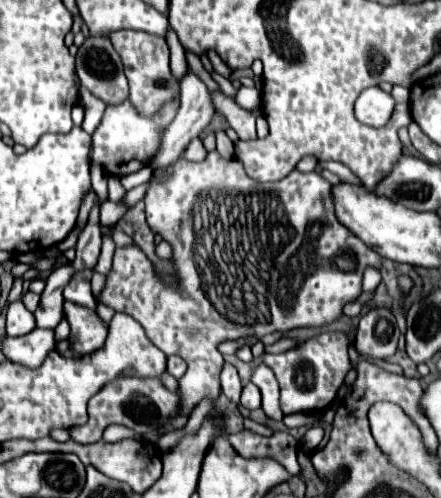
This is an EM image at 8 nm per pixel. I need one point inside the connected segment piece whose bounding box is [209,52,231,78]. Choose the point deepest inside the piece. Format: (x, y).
(220, 67)

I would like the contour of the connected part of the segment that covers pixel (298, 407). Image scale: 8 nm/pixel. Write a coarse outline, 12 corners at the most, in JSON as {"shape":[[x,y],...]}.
{"shape":[[327,332],[283,354],[263,354],[285,414],[331,404],[349,340]]}

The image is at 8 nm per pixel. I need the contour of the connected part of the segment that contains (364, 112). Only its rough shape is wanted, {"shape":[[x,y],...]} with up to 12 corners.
{"shape":[[367,88],[355,102],[361,124],[383,128],[395,100],[381,88]]}

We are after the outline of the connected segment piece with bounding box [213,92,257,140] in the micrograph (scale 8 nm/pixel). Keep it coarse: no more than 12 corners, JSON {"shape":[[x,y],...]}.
{"shape":[[221,92],[213,104],[239,140],[257,138],[256,117]]}

